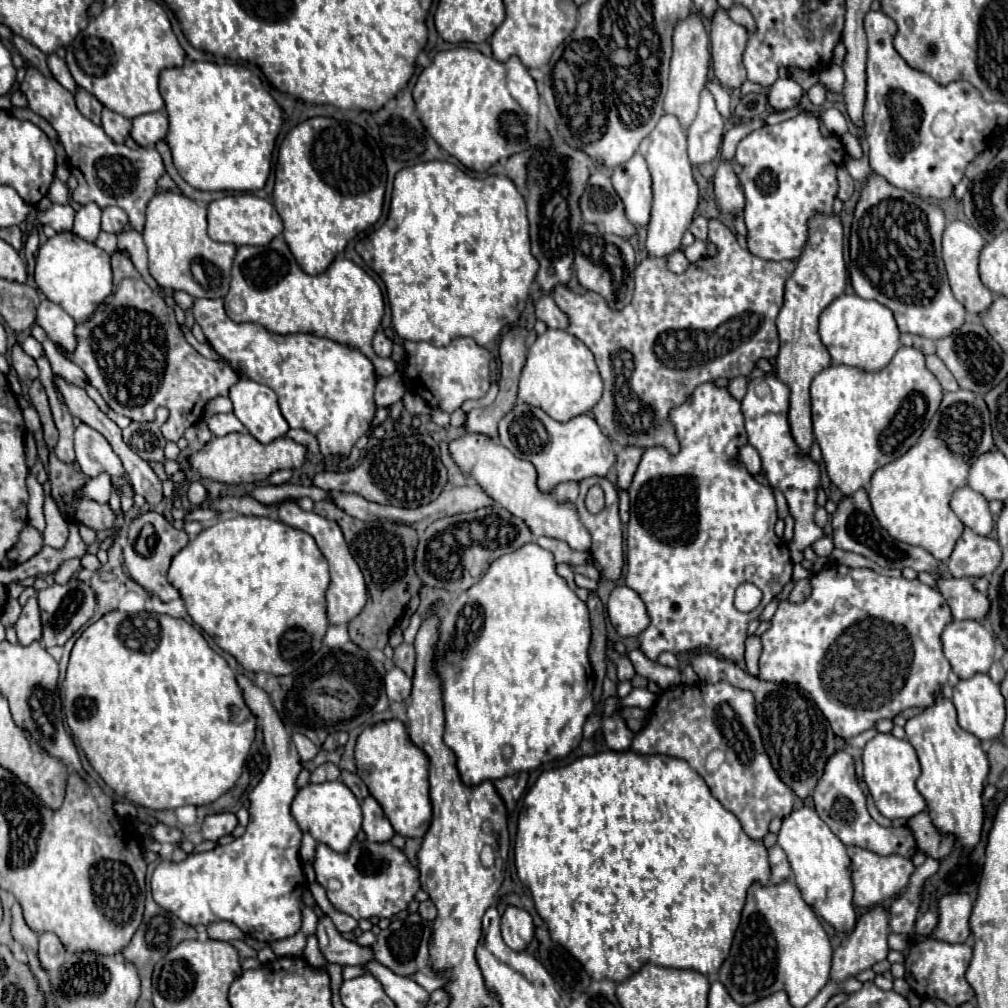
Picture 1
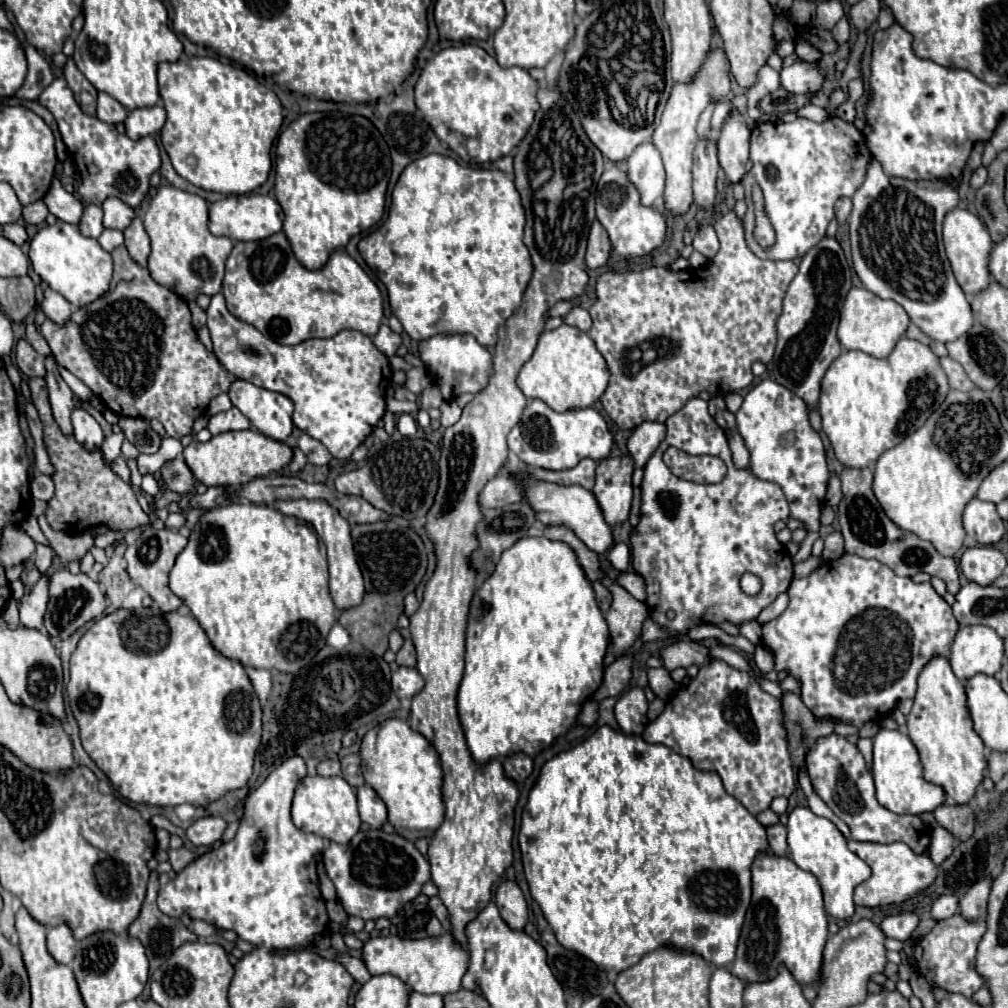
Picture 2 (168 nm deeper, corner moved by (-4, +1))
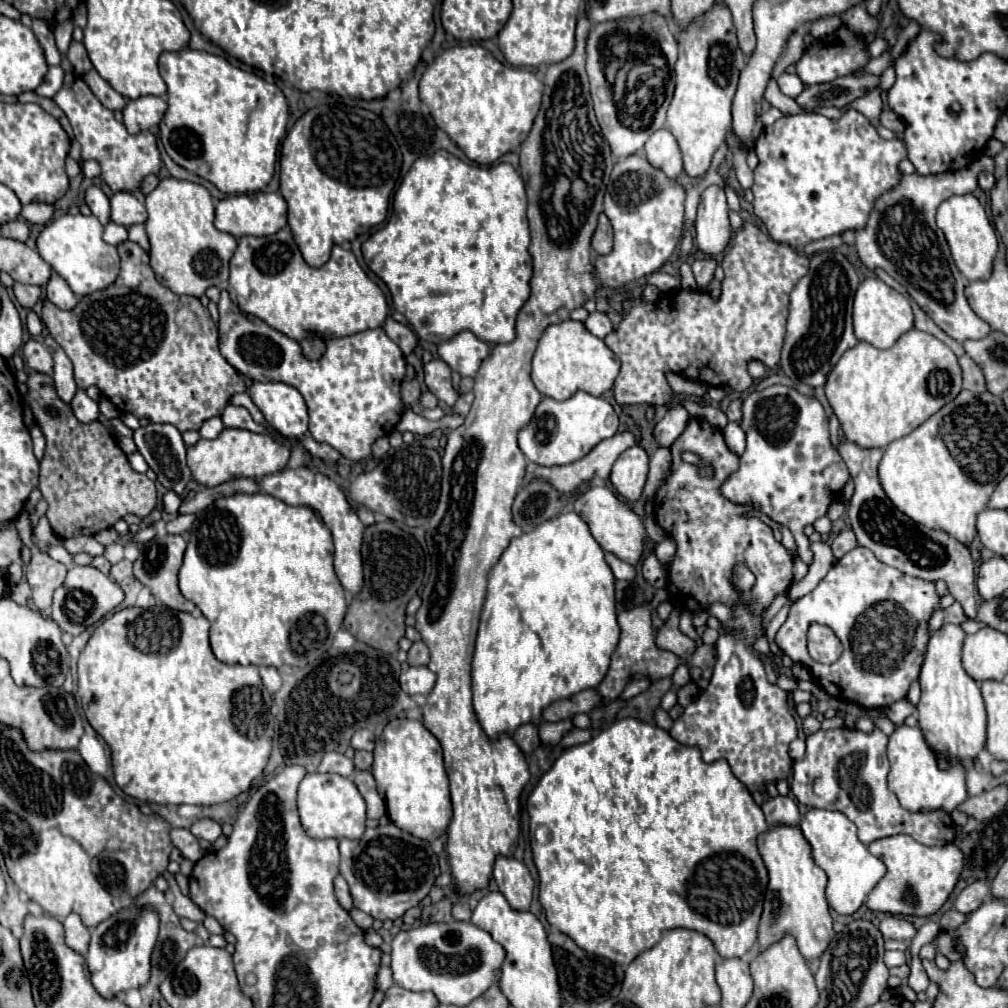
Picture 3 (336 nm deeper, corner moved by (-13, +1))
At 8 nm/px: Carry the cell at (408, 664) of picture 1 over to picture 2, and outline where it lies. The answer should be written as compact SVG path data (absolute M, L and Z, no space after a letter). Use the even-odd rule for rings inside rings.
M404 641L402 649L396 653L396 663L404 665L404 667L414 667L416 665L416 651L412 641Z

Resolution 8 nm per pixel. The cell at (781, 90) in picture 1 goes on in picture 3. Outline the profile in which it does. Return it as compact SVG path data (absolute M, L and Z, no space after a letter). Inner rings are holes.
M841 25L835 33L819 39L815 45L805 49L803 57L797 61L797 75L803 85L819 85L819 83L829 83L837 77L851 75L853 71L861 69L867 61L869 61L867 49L865 49L865 43L861 41L861 37L857 37L851 29Z

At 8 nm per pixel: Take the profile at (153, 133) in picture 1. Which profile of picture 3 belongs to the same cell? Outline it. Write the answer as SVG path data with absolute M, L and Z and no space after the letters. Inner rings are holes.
M139 97L127 103L123 109L123 123L131 135L147 129L155 129L167 111L167 101L161 97Z

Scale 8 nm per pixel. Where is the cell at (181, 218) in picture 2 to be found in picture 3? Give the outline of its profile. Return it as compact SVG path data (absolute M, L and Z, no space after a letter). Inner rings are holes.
M175 177L161 179L159 187L145 197L145 207L149 213L145 227L147 227L147 235L151 241L151 251L149 251L151 267L161 285L169 287L177 295L193 295L193 297L201 297L209 287L225 287L227 285L229 261L235 253L237 239L233 235L219 231L213 225L215 205L213 205L211 193L203 185L197 185L191 181L181 181Z

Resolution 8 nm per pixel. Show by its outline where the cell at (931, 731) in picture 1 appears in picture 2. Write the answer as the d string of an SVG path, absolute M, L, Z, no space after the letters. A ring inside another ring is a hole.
M936 655L920 671L914 707L908 713L906 721L908 735L920 753L924 779L942 785L946 795L954 803L970 803L976 787L982 783L986 769L984 743L970 723L970 711L966 711L964 683L956 679L946 657Z

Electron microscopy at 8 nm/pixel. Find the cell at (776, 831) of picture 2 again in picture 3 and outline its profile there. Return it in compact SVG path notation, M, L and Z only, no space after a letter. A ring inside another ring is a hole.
M777 795L775 799L769 799L767 803L763 803L761 809L765 813L769 827L775 827L775 825L795 827L795 825L799 825L801 815L799 815L799 809L791 797L779 797Z

